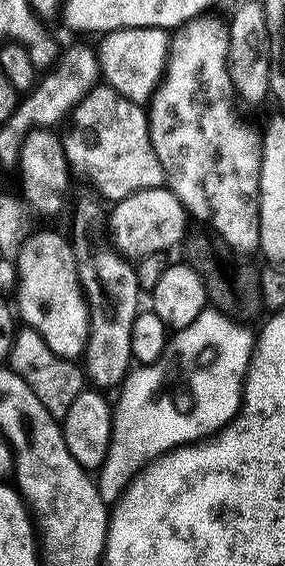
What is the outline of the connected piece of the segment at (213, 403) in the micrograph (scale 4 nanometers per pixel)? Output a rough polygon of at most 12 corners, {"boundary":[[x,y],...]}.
{"boundary":[[207,307],[127,376],[107,462],[222,429],[255,334]]}

